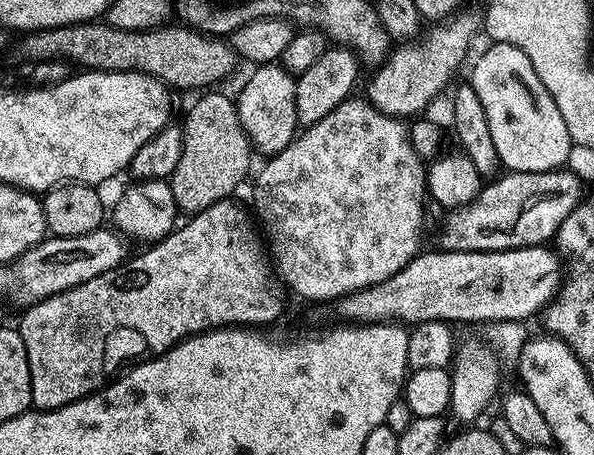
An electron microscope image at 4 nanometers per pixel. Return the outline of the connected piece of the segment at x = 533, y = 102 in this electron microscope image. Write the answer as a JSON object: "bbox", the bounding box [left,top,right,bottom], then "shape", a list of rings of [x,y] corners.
{"bbox":[468,44,572,173],"shape":[[[487,44],[487,49],[475,56],[474,70],[468,83],[480,95],[484,115],[488,115],[488,131],[496,143],[496,155],[507,170],[515,173],[548,173],[558,171],[570,157],[572,142],[564,118],[544,91],[528,55],[511,45]]]}

